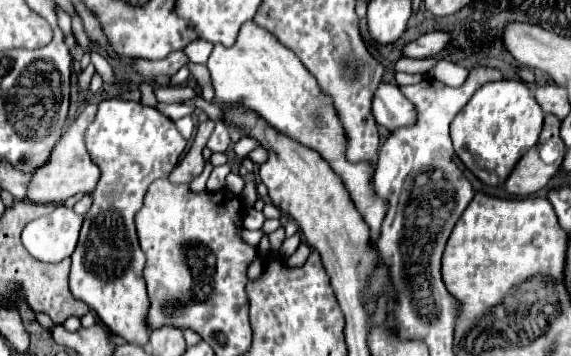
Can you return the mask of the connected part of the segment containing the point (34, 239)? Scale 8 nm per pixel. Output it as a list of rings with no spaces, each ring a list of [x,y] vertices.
[[[58,206],[52,214],[35,219],[22,231],[22,244],[28,252],[42,260],[42,248],[76,248],[82,216]]]

